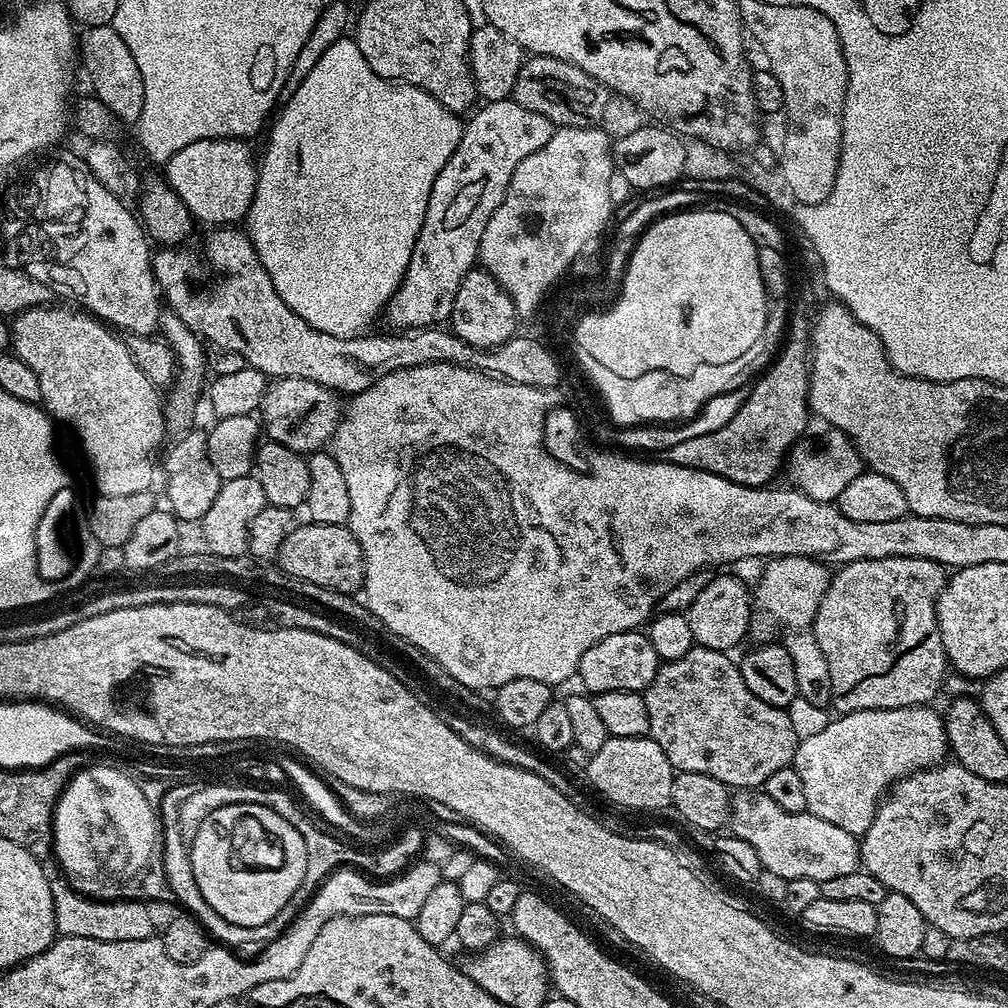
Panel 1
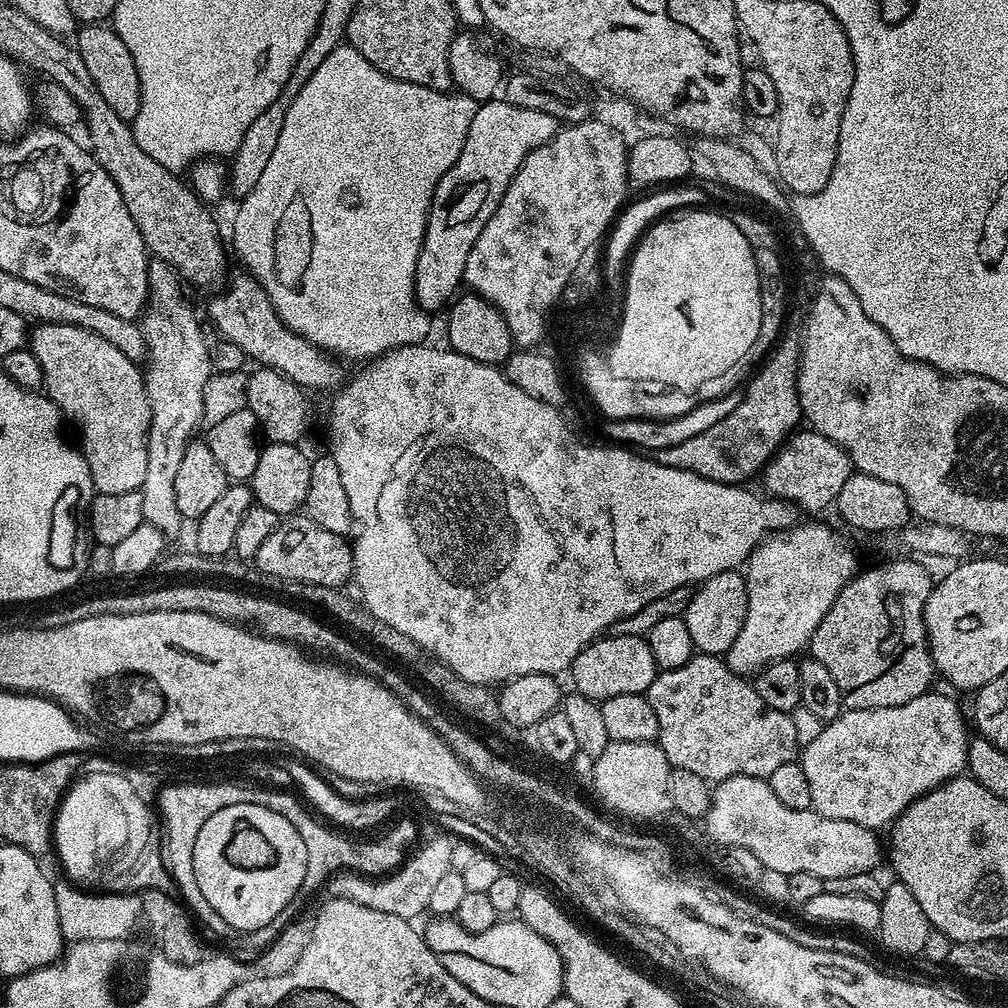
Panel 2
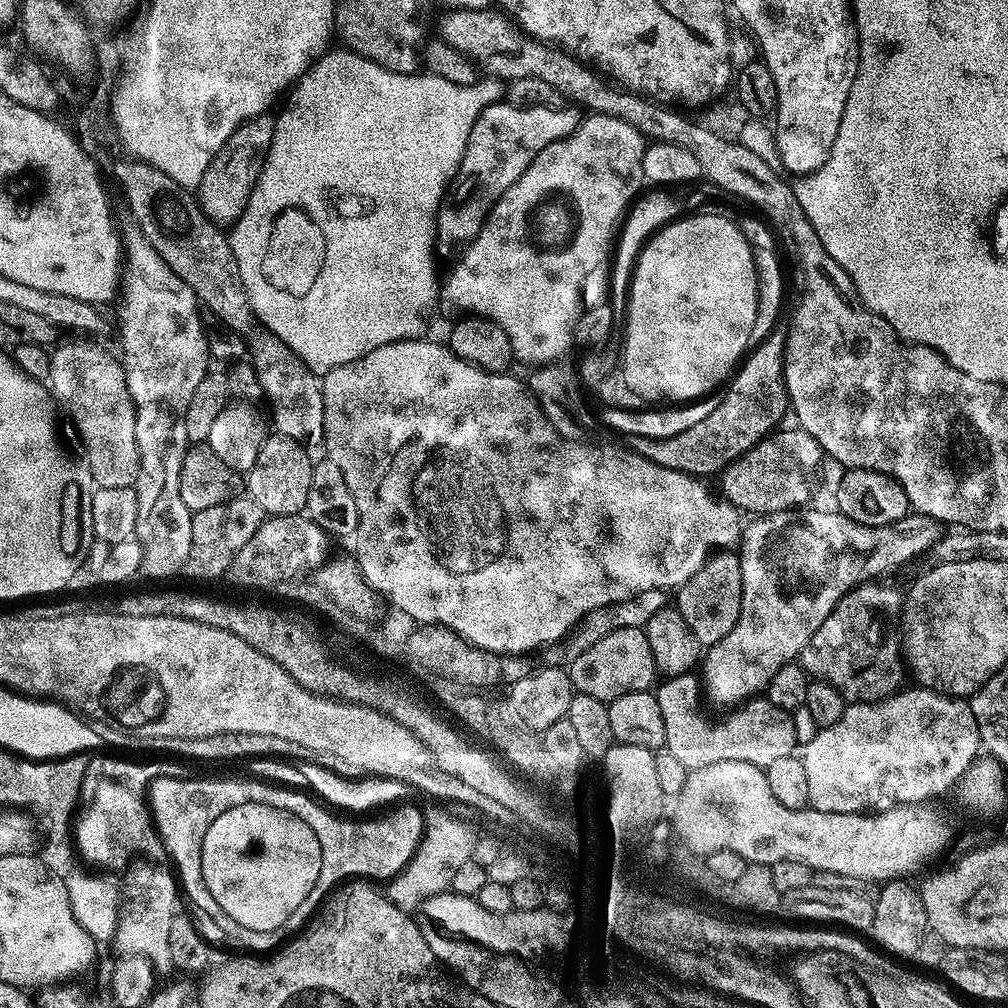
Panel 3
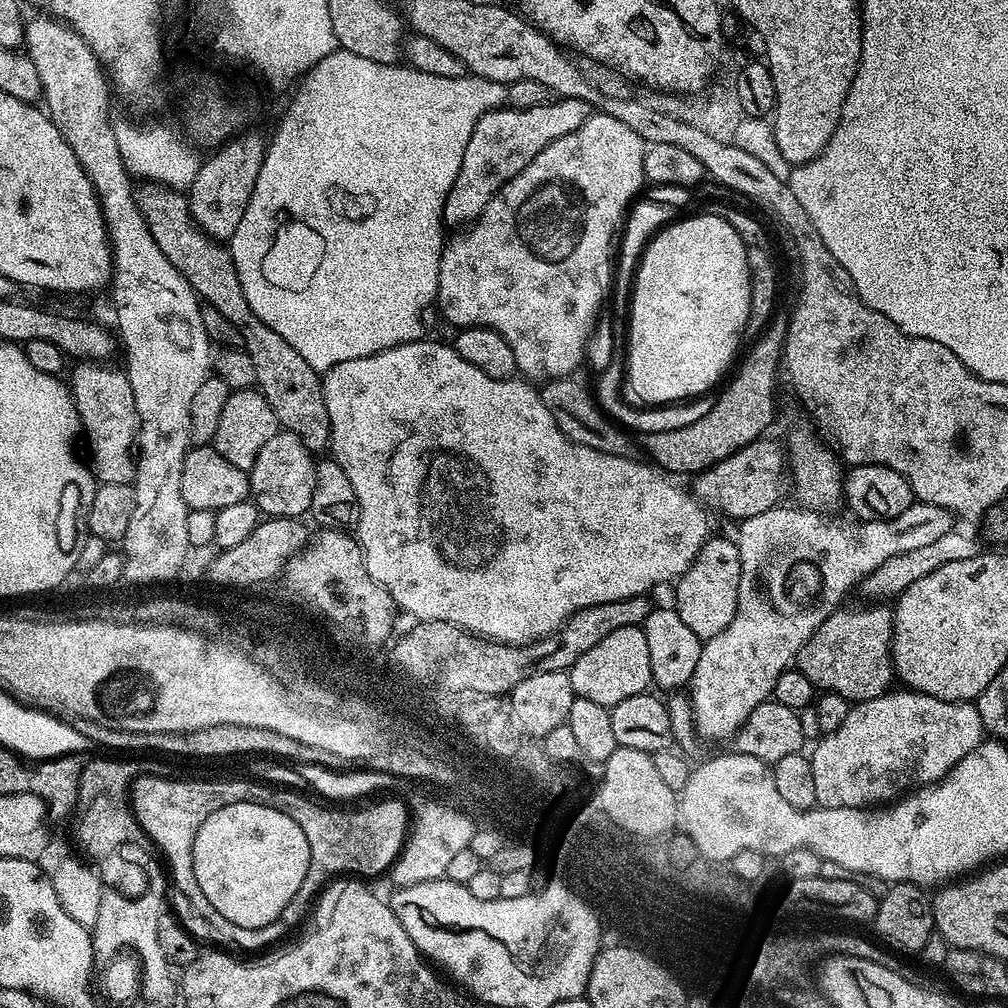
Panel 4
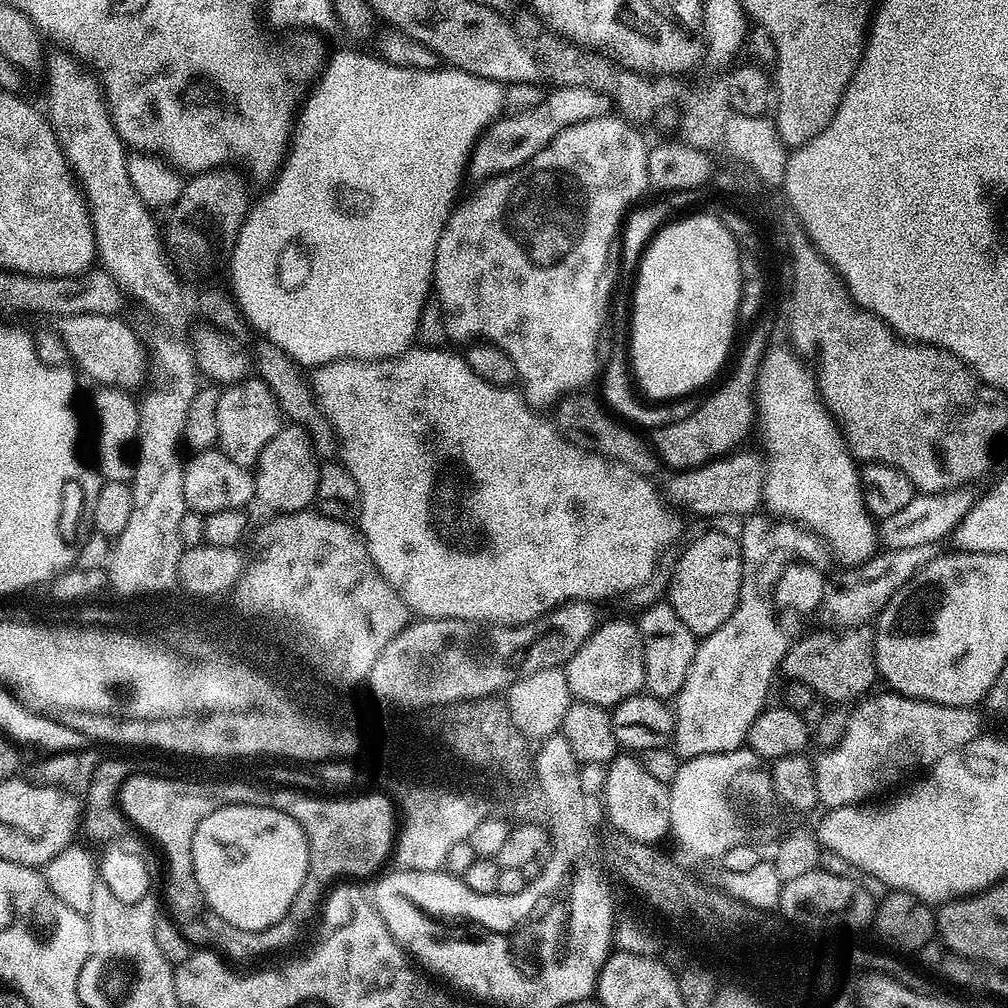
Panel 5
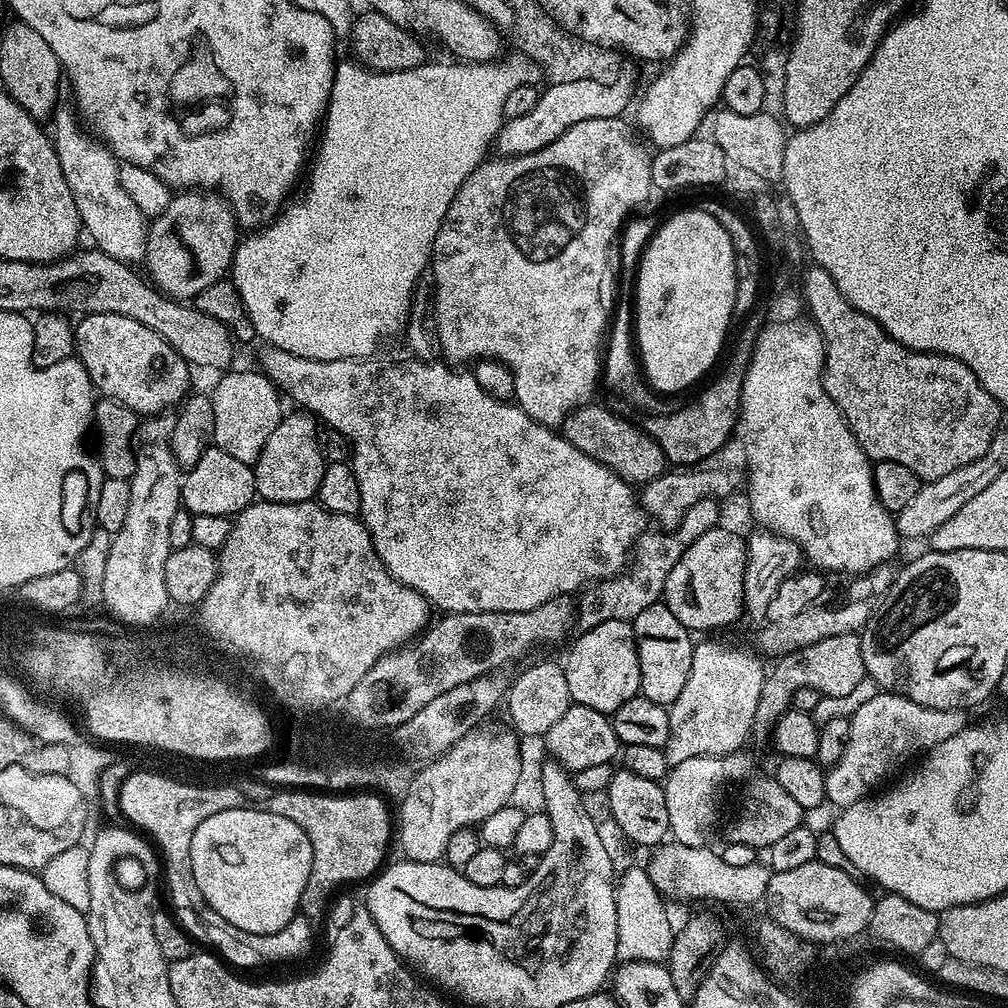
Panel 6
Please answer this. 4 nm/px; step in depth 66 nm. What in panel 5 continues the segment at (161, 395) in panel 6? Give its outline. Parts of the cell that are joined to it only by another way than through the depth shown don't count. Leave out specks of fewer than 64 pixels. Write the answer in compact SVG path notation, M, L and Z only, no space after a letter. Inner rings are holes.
M74 314L73 316L62 316L55 321L56 325L54 325L54 331L57 335L60 336L61 341L65 344L65 348L68 351L69 361L71 361L71 363L75 365L75 367L79 369L81 373L83 373L82 371L84 371L85 374L88 375L89 378L93 380L94 382L93 385L103 386L106 388L122 388L125 390L136 390L136 387L138 387L139 384L142 383L144 379L145 379L144 382L149 379L150 356L149 356L149 353L146 351L145 341L143 344L143 342L140 341L138 337L136 337L135 330L132 329L131 326L128 325L126 321L120 320L120 319L121 317L119 315L103 316L102 314Z

